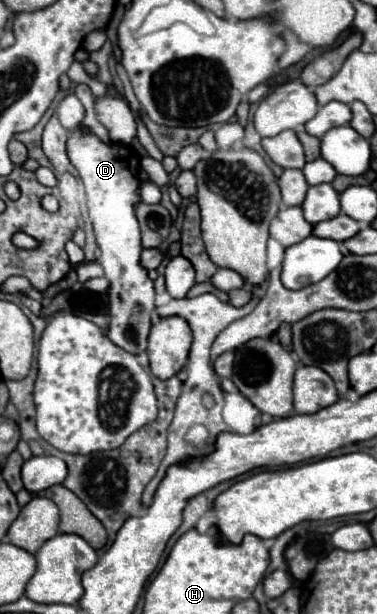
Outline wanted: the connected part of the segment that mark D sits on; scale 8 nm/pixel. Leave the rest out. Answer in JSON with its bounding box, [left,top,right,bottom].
[67,124,155,354]

